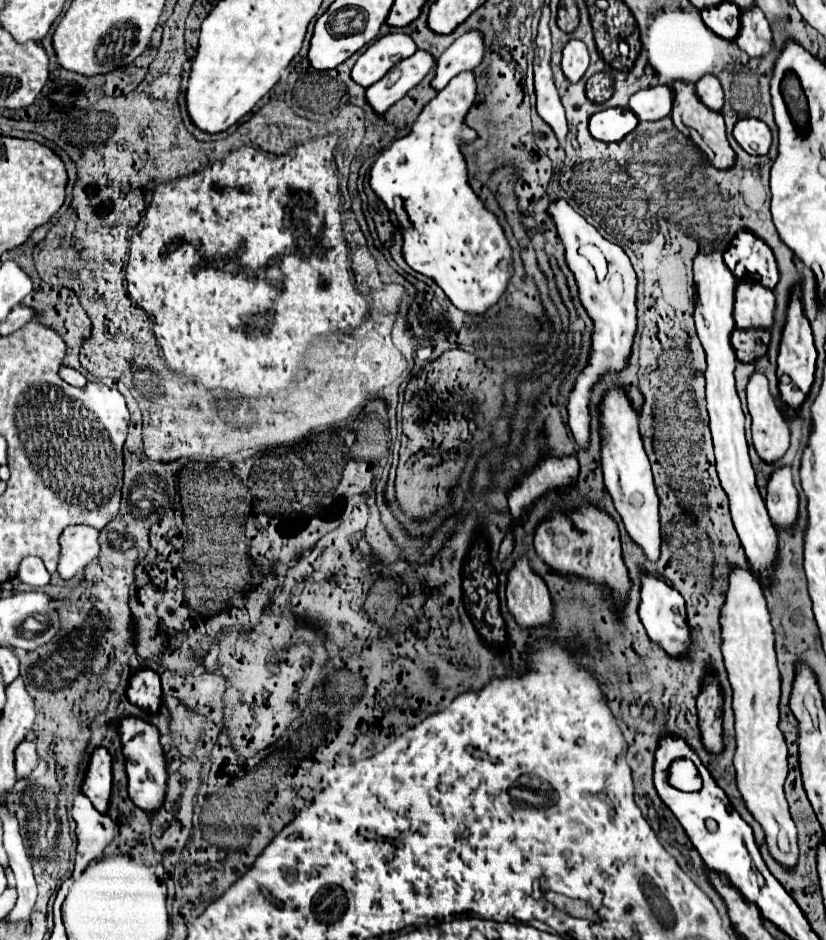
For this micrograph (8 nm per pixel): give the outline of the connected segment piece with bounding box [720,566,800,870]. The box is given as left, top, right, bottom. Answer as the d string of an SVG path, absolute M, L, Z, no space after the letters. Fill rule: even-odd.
M732 566L728 574L726 600L720 614L722 626L722 656L728 680L734 690L734 716L736 716L736 784L748 812L762 826L766 836L766 846L772 858L784 868L794 870L798 864L798 832L796 824L788 812L788 802L784 796L784 780L788 774L788 750L778 728L780 712L780 672L776 666L774 652L774 632L770 624L770 612L762 586L752 570ZM780 836L788 838L788 848L780 848Z

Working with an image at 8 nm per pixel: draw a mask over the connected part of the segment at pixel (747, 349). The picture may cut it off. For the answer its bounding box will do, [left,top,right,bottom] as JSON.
[732,330,770,362]

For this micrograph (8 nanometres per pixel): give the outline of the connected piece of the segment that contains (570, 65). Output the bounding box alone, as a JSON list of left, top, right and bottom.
[562,40,590,82]

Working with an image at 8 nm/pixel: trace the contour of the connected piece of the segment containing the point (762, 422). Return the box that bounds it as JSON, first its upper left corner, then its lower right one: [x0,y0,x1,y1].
[746,372,790,462]

